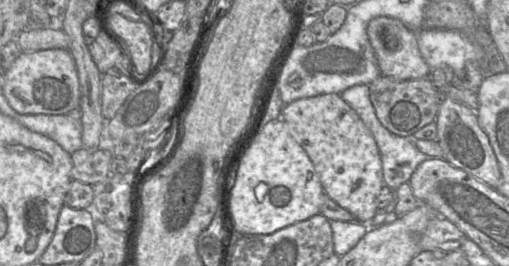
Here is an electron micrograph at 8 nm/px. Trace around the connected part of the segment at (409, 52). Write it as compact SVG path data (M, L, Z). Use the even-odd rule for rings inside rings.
M385 16L375 17L368 23L367 34L381 75L399 80L426 78L430 75L431 69L419 51L415 33L402 21Z

